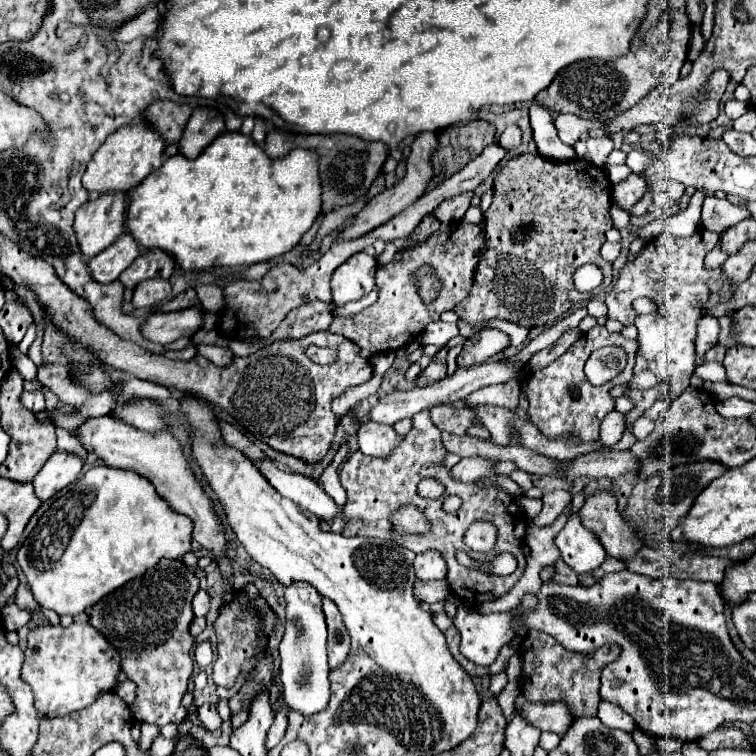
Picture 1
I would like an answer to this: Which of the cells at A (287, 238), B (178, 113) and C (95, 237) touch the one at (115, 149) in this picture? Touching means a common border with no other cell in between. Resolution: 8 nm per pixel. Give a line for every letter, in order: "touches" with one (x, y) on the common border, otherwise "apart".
A: touches (153, 171)
B: touches (158, 133)
C: touches (111, 191)

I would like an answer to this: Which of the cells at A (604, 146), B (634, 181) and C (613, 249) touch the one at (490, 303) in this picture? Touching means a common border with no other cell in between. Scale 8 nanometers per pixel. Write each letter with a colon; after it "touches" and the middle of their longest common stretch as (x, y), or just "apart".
A: touches (590, 162)
B: touches (611, 194)
C: touches (603, 257)

